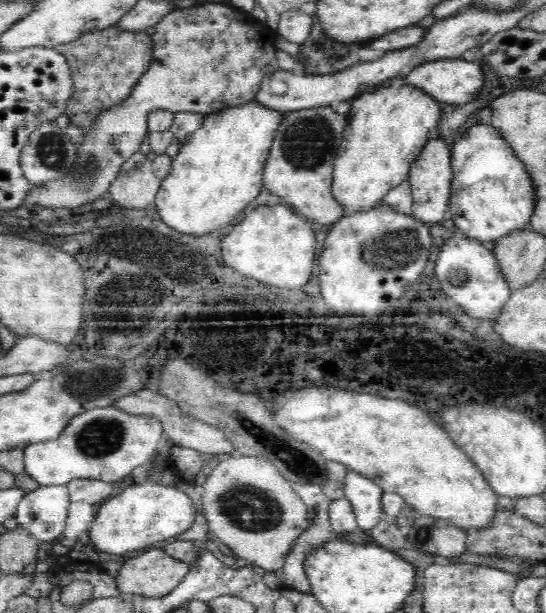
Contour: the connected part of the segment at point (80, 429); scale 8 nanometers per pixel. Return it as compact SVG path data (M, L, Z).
M115 406L81 413L65 427L61 436L24 449L24 471L40 486L67 485L77 478L117 481L152 460L165 436L155 416L126 413Z

